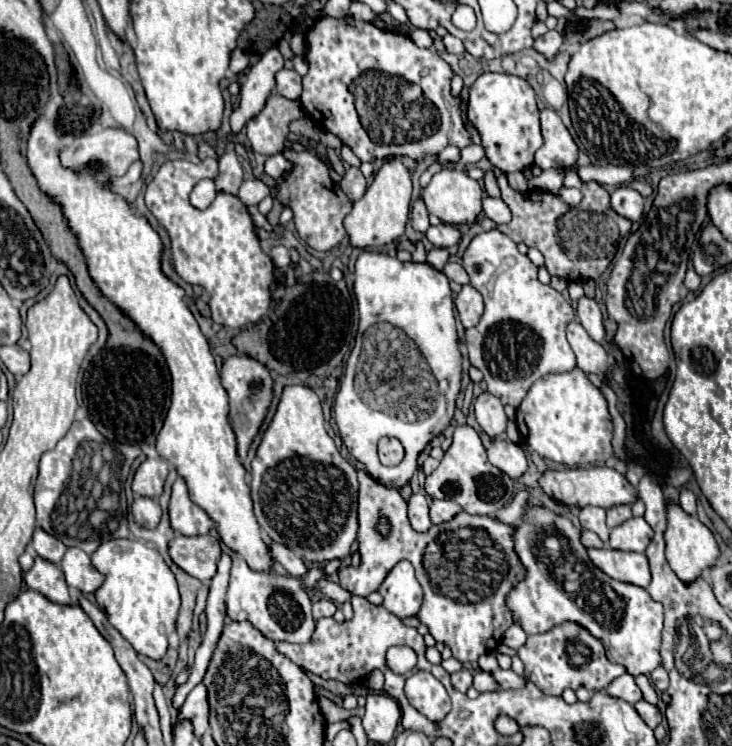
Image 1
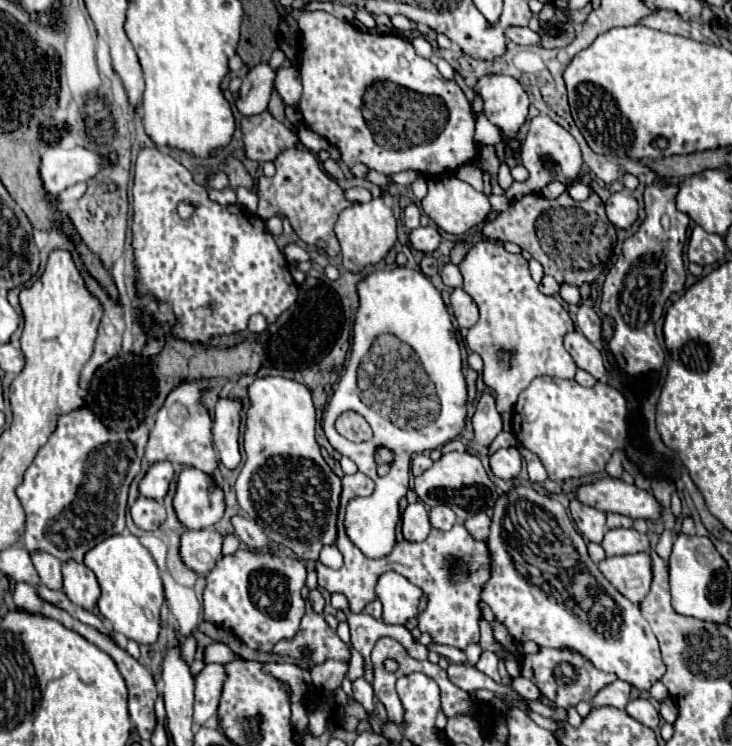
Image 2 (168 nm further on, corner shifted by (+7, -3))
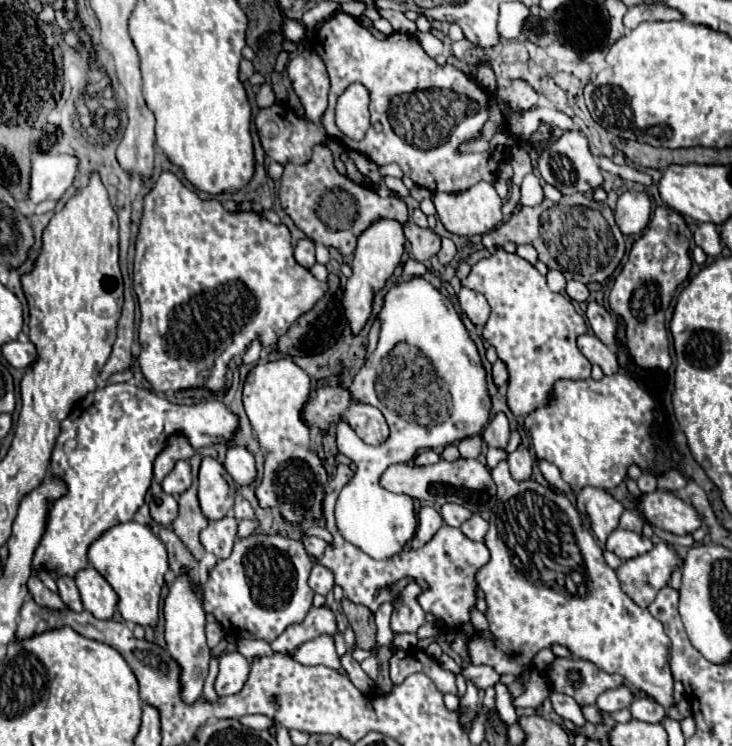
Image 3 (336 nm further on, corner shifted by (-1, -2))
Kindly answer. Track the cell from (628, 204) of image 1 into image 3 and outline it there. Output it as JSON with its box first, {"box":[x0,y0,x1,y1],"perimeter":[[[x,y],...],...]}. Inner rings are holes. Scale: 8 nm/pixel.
{"box":[615,190,651,236],"perimeter":[[[625,190],[619,194],[615,208],[615,222],[625,236],[641,234],[643,228],[649,224],[649,216],[651,216],[651,202],[645,192]]]}

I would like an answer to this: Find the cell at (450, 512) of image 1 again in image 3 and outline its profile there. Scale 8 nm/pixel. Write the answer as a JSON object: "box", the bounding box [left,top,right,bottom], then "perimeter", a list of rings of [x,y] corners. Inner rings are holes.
{"box":[441,504,473,528],"perimeter":[[[443,504],[441,516],[443,516],[443,520],[445,520],[447,526],[459,528],[465,520],[469,520],[473,516],[473,512],[467,510],[465,506],[459,506],[459,504]]]}

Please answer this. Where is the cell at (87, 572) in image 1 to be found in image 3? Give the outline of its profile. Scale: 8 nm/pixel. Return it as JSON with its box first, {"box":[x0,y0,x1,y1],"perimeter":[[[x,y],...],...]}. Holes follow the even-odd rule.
{"box":[75,566,119,620],"perimeter":[[[93,566],[79,572],[79,576],[75,576],[75,582],[83,600],[83,608],[87,612],[101,620],[109,620],[115,614],[119,596]]]}

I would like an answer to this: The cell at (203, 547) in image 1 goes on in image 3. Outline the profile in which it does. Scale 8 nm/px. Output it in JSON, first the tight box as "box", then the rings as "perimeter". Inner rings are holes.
{"box":[201,514,237,558],"perimeter":[[[231,514],[221,520],[209,522],[209,526],[201,532],[201,542],[205,550],[213,552],[217,558],[227,558],[231,554],[235,538],[237,538],[237,520]]]}

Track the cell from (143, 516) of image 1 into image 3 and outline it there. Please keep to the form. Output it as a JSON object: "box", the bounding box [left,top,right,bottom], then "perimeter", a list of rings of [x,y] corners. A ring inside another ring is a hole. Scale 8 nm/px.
{"box":[149,492,179,526],"perimeter":[[[159,492],[151,498],[149,510],[151,510],[151,518],[155,522],[159,522],[163,526],[171,526],[171,522],[177,518],[177,512],[179,512],[177,498],[167,492]]]}

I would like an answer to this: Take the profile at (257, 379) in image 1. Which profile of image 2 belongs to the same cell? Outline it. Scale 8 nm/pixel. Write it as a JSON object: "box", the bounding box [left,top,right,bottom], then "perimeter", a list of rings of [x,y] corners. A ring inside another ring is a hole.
{"box":[213,397,243,469],"perimeter":[[[221,397],[215,405],[213,443],[219,453],[219,461],[227,469],[235,469],[241,463],[241,455],[239,455],[241,407],[243,405],[237,397]]]}

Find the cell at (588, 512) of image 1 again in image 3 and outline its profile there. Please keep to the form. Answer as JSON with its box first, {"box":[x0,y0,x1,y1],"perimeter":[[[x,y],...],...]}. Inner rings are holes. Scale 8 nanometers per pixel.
{"box":[577,486,625,544],"perimeter":[[[587,486],[577,494],[577,510],[589,516],[591,530],[595,532],[597,540],[603,544],[607,536],[619,526],[619,518],[625,508],[609,492]]]}

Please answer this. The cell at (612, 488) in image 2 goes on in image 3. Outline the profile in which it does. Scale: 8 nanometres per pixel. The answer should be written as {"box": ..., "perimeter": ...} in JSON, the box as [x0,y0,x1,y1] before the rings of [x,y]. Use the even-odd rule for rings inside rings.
{"box":[635,490,703,536],"perimeter":[[[655,490],[651,494],[645,494],[643,500],[635,504],[653,526],[659,526],[677,536],[693,534],[703,524],[701,512],[671,492]]]}

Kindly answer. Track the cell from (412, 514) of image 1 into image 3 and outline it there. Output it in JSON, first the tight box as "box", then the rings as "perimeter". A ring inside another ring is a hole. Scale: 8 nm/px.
{"box":[411,506,443,548],"perimeter":[[[423,506],[419,510],[419,524],[417,524],[417,532],[415,532],[415,538],[413,538],[411,546],[413,548],[421,548],[423,544],[427,544],[435,536],[435,532],[441,526],[443,526],[441,514],[431,506]]]}

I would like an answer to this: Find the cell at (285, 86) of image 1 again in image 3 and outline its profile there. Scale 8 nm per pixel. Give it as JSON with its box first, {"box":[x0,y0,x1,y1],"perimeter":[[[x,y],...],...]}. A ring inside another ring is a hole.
{"box":[287,50,329,124],"perimeter":[[[305,50],[289,62],[287,72],[293,90],[305,108],[307,120],[319,124],[327,110],[329,92],[329,76],[323,60],[315,50]]]}

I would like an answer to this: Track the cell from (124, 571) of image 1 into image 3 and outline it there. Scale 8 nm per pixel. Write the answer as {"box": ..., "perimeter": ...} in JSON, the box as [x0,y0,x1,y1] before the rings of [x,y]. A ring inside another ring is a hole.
{"box":[87,520,169,626],"perimeter":[[[135,520],[117,524],[103,532],[87,552],[89,564],[105,576],[111,588],[119,596],[119,612],[127,622],[141,624],[141,626],[155,626],[159,616],[159,600],[161,588],[165,584],[163,576],[169,568],[165,544],[157,534],[153,534],[145,524]]]}

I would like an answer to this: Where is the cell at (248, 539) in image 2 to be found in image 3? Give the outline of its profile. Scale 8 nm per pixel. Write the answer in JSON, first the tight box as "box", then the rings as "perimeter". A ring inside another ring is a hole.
{"box":[233,498,255,520],"perimeter":[[[237,498],[235,506],[233,506],[233,514],[235,514],[237,520],[241,520],[241,518],[255,518],[255,512],[253,512],[251,504],[247,500],[243,500],[243,498]]]}

